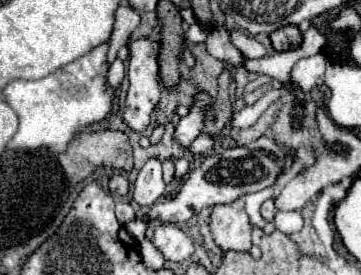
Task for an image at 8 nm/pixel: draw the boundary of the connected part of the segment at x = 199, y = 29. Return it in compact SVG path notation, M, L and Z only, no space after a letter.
M192 24L186 32L186 38L192 42L192 44L204 44L206 42L206 36L208 36L208 28L200 26L200 24Z

